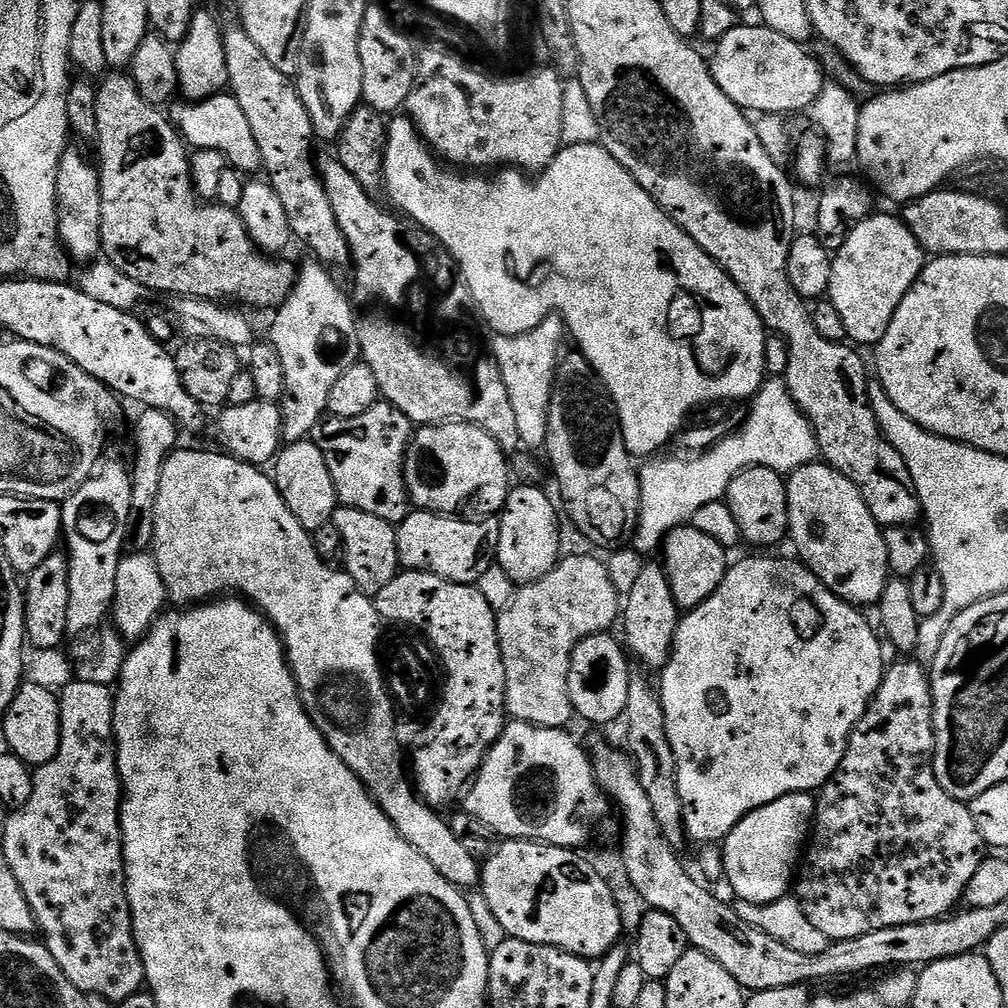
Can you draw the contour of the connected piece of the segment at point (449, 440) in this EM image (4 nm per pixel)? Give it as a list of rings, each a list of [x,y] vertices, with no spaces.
[[[426,424],[415,429],[408,459],[406,475],[408,478],[408,494],[411,503],[425,512],[441,514],[475,514],[480,518],[492,518],[503,512],[508,503],[508,472],[510,476],[510,460],[503,450],[494,442],[494,438],[486,430],[473,424]]]

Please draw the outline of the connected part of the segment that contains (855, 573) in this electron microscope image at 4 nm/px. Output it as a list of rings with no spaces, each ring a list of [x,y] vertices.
[[[823,462],[807,464],[786,480],[788,486],[788,531],[790,540],[796,543],[795,555],[805,568],[809,568],[822,583],[840,600],[853,606],[879,605],[882,590],[888,585],[888,555],[884,541],[884,528],[870,514],[858,486],[850,482],[836,468]]]

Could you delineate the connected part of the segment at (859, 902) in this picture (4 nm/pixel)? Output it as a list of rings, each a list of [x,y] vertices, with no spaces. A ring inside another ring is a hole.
[[[889,667],[882,682],[868,703],[866,714],[856,724],[852,736],[848,739],[848,749],[838,766],[838,770],[828,779],[828,783],[819,789],[816,801],[816,819],[810,833],[810,843],[802,856],[802,867],[794,884],[794,896],[799,901],[805,917],[815,929],[820,930],[829,942],[858,938],[861,934],[870,934],[873,930],[886,930],[886,926],[910,926],[927,920],[939,920],[951,913],[964,899],[966,886],[978,866],[986,859],[986,845],[978,826],[974,826],[974,814],[971,807],[963,800],[955,800],[942,786],[936,777],[932,757],[936,754],[936,731],[932,721],[932,682],[927,671],[899,672]]]

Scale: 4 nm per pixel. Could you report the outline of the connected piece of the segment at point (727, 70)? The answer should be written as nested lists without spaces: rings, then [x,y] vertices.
[[[741,23],[730,34],[715,41],[716,53],[710,56],[712,76],[722,94],[752,114],[807,113],[822,94],[826,83],[820,64],[805,45],[794,42],[774,30]]]

